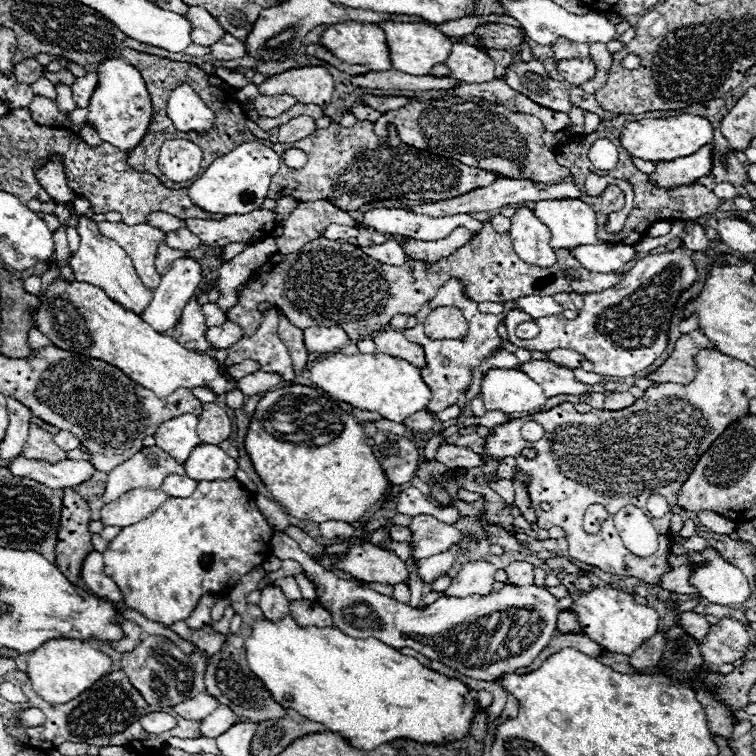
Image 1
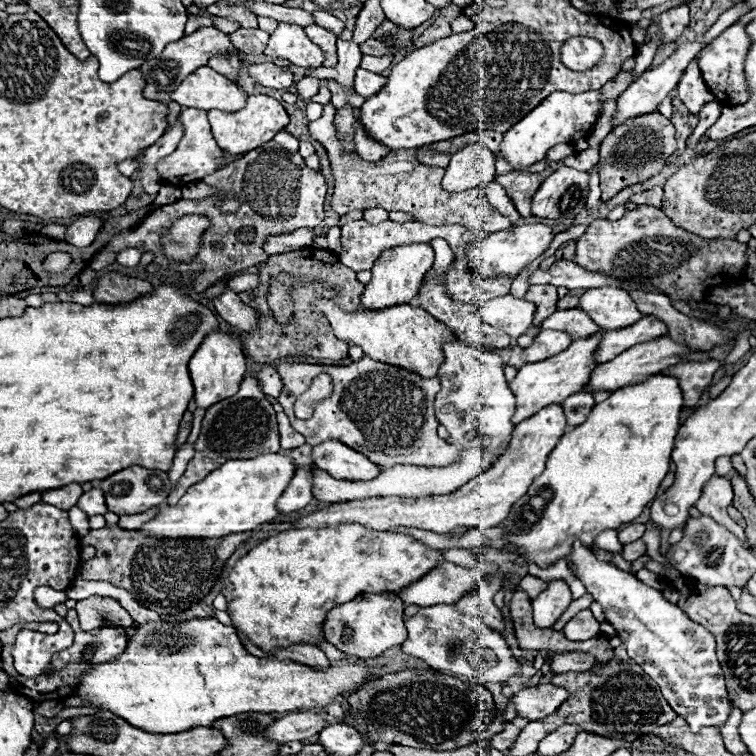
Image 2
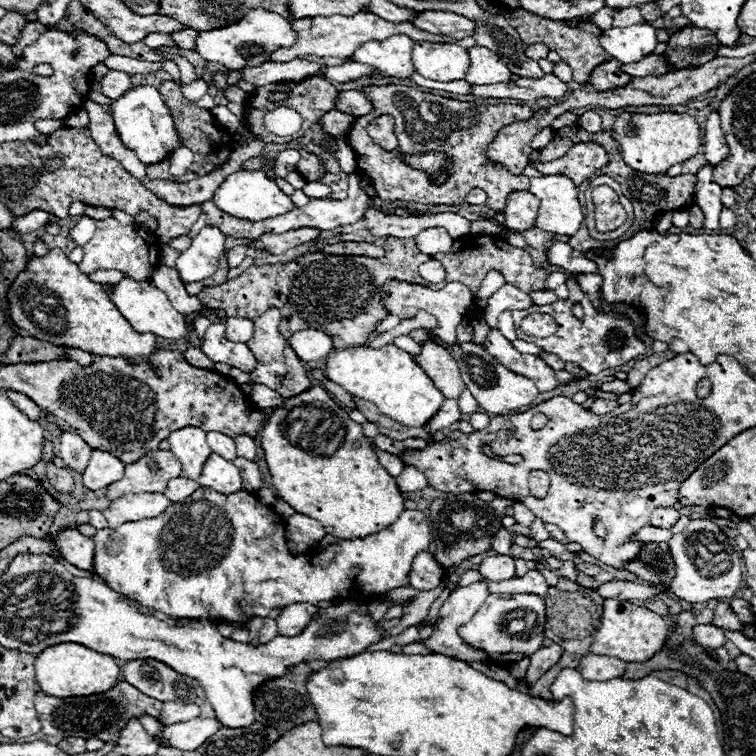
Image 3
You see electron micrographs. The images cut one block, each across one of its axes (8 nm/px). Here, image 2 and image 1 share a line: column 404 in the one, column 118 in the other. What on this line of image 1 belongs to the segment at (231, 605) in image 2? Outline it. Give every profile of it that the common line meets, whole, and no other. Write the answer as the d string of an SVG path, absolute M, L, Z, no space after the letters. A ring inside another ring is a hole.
M236 480L198 482L198 488L188 498L170 497L152 516L124 528L104 550L104 572L118 584L124 606L138 610L142 616L162 624L186 620L196 608L200 596L228 592L244 574L266 560L268 542L274 530L258 510L254 496L242 490Z

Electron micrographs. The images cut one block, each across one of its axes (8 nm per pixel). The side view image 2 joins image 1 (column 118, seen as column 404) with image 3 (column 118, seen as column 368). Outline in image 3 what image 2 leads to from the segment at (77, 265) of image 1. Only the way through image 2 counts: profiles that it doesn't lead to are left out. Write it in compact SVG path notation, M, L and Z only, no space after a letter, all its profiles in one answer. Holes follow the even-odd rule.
M124 274L124 278L120 282L112 284L110 300L116 304L116 308L120 308L120 314L124 314L124 318L140 334L151 332L152 334L156 334L156 336L162 336L162 338L180 340L188 332L184 316L172 308L168 296L162 290L158 290L156 286L152 286L148 282L138 282L138 280L132 280L130 276Z

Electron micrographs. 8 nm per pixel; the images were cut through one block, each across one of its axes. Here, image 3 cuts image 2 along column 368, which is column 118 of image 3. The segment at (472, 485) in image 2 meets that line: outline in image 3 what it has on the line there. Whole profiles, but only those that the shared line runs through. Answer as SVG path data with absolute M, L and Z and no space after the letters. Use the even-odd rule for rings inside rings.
M132 494L122 496L120 500L112 500L110 506L104 510L110 528L118 528L124 522L136 522L144 518L154 518L162 514L168 504L172 504L164 494Z

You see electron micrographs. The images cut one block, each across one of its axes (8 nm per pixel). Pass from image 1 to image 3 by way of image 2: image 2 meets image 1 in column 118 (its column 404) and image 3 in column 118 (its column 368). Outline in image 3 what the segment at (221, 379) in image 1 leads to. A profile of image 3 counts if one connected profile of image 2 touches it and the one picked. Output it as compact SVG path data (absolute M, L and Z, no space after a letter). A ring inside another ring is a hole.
M60 248L50 250L42 258L30 258L26 270L18 274L16 282L12 282L8 300L12 322L44 342L80 348L96 356L122 356L130 364L150 362L150 354L158 350L156 336L138 334L112 304L102 284L96 284L88 274L82 274Z

